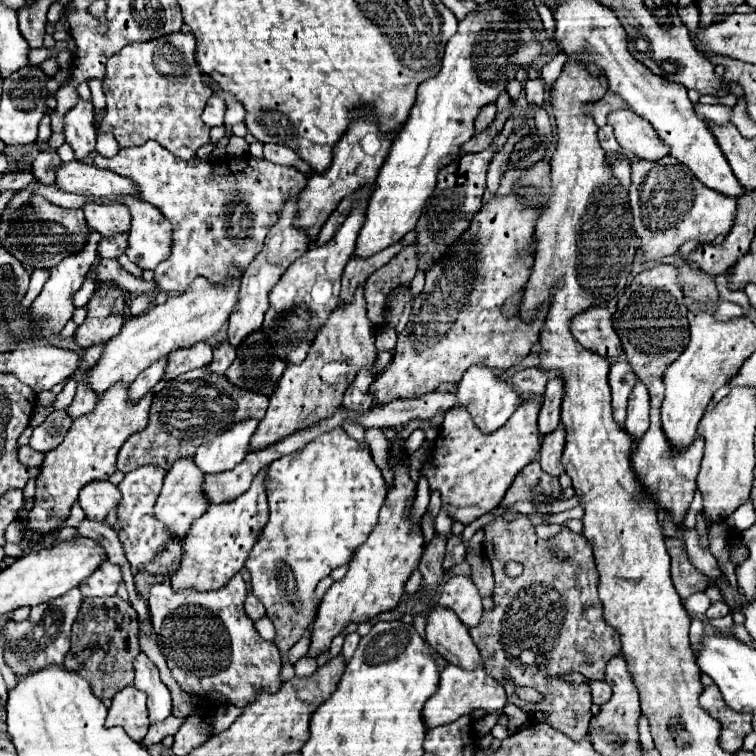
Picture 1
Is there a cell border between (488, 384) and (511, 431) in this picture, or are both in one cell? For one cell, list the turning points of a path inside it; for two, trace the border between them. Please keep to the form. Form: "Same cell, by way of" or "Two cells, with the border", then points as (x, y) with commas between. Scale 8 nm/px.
Two cells, with the border (480, 429), (483, 433), (488, 434), (493, 434), (494, 432), (497, 432), (498, 428), (501, 428), (512, 417), (512, 414), (514, 414), (519, 405)

